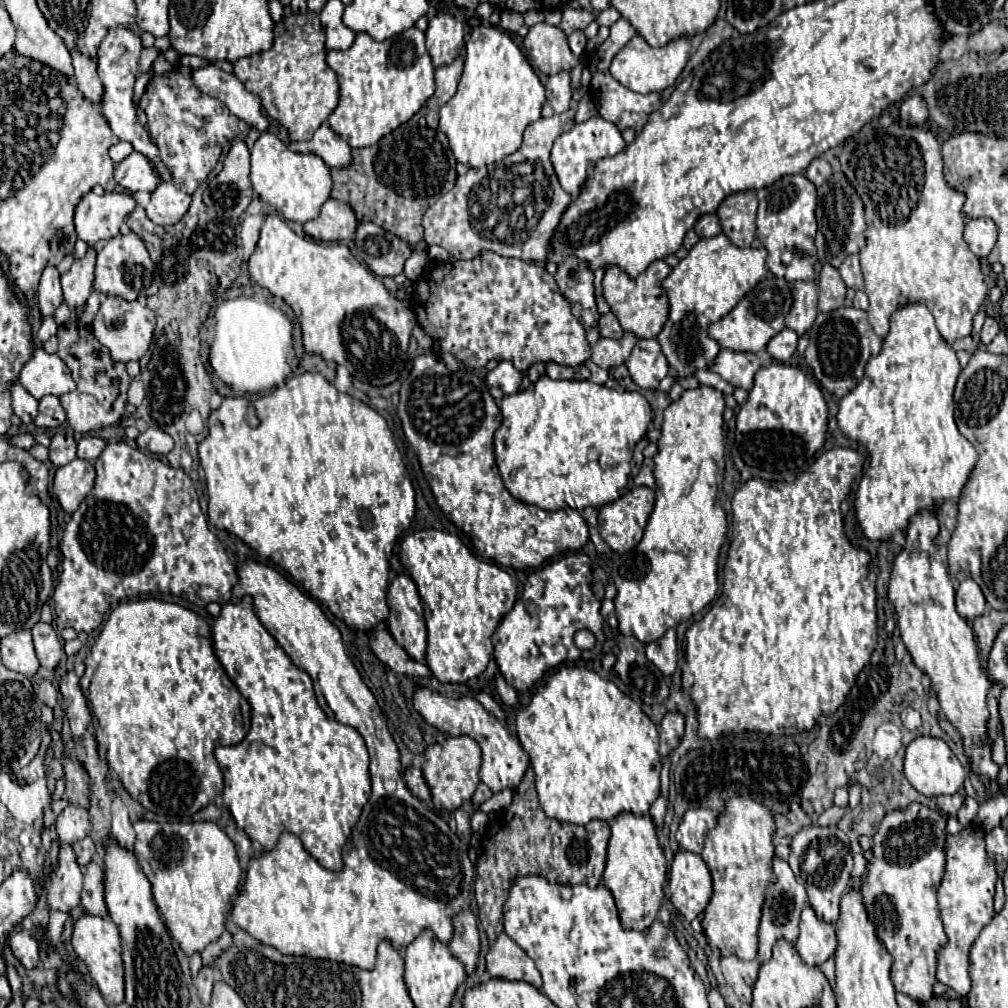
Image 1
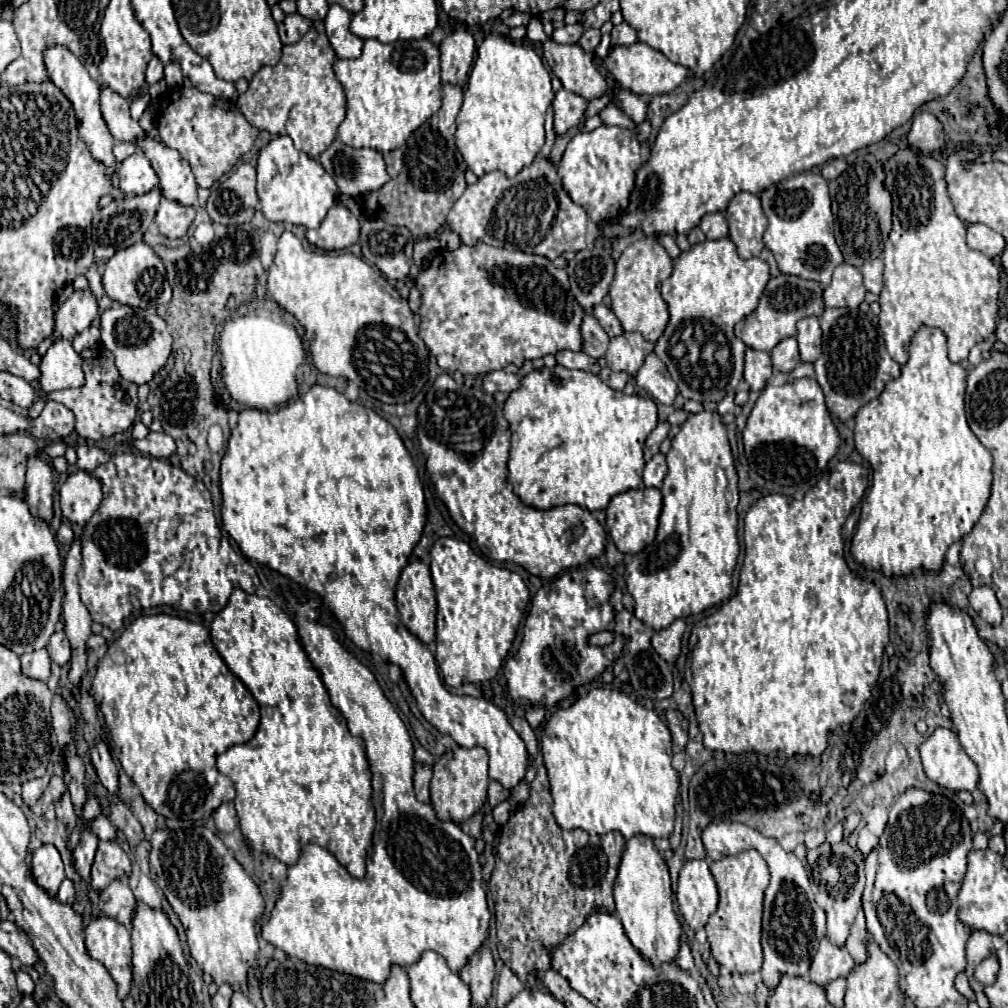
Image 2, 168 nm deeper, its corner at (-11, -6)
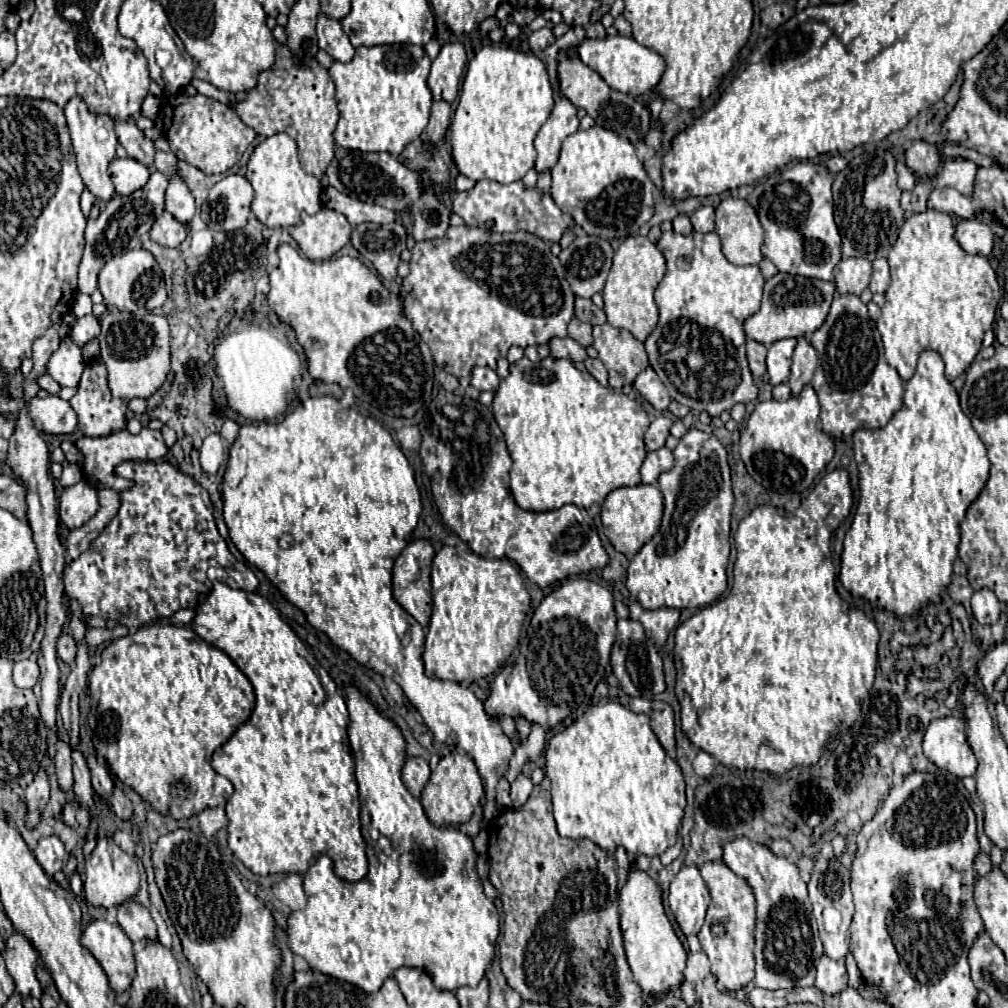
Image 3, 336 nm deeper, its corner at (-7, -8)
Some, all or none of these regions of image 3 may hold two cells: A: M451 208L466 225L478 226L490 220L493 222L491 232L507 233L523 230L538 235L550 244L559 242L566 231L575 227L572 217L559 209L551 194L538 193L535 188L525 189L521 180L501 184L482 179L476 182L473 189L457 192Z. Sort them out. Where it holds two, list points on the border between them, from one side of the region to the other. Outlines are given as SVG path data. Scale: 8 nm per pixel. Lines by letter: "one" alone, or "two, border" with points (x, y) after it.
A: one

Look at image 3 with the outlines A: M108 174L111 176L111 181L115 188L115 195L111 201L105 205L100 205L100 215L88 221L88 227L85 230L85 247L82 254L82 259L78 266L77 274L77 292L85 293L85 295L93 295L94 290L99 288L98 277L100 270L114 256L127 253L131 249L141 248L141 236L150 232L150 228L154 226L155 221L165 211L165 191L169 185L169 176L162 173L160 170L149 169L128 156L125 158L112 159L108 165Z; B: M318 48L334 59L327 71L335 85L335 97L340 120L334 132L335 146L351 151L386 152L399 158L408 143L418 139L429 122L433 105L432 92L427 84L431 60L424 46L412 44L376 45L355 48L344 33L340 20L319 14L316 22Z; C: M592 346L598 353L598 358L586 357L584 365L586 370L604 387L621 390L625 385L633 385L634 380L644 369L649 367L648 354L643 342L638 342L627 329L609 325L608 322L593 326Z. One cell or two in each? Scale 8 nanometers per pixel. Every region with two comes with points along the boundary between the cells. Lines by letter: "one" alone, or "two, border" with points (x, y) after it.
A: two, border (151, 169), (147, 180), (142, 186), (126, 195), (115, 194)
B: two, border (355, 48), (354, 54), (347, 62), (334, 60)
C: two, border (596, 358), (607, 371), (607, 383), (609, 385)

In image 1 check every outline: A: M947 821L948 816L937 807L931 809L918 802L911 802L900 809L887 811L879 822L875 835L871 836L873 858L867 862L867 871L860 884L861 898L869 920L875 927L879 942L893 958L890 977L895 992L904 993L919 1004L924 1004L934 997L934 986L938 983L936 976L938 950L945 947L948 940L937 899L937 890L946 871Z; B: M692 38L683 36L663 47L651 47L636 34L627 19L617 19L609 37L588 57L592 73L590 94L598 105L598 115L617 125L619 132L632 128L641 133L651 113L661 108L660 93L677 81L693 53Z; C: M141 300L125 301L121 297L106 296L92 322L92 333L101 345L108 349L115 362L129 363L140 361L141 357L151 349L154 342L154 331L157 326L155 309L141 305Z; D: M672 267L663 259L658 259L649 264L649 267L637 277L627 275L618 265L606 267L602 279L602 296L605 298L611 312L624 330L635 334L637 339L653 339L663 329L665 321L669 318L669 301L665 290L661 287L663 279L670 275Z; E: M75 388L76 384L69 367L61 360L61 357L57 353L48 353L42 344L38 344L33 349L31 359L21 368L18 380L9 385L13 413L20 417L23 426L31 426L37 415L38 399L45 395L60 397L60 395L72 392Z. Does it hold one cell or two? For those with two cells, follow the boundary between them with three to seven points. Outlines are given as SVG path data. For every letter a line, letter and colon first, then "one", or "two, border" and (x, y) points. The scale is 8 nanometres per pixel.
A: one
B: two, border (635, 33), (610, 60), (609, 71), (622, 84), (636, 92), (655, 91), (659, 93)
C: one
D: one
E: two, border (17, 382), (27, 390), (37, 399)

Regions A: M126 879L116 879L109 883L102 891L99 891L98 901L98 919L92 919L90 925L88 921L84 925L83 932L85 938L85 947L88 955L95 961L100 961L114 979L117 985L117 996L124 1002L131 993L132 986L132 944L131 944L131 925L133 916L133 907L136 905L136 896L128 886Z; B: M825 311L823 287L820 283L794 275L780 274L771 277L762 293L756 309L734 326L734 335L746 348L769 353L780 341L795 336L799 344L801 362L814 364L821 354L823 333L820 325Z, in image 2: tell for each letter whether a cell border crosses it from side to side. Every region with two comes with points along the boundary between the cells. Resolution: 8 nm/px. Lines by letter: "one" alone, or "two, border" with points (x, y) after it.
A: two, border (99, 914), (113, 918), (130, 930)
B: two, border (820, 318), (815, 315), (804, 316), (796, 324), (795, 335)

